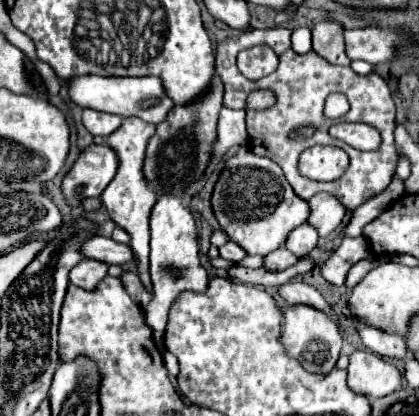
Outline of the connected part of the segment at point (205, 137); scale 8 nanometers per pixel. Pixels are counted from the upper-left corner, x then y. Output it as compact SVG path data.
M214 74L210 86L200 98L184 106L178 104L172 106L164 122L156 126L156 132L146 146L142 174L148 186L158 196L174 194L178 198L184 198L184 190L204 176L204 170L208 168L212 158L212 146L216 142L216 120L220 106L222 106L222 80L218 74Z

